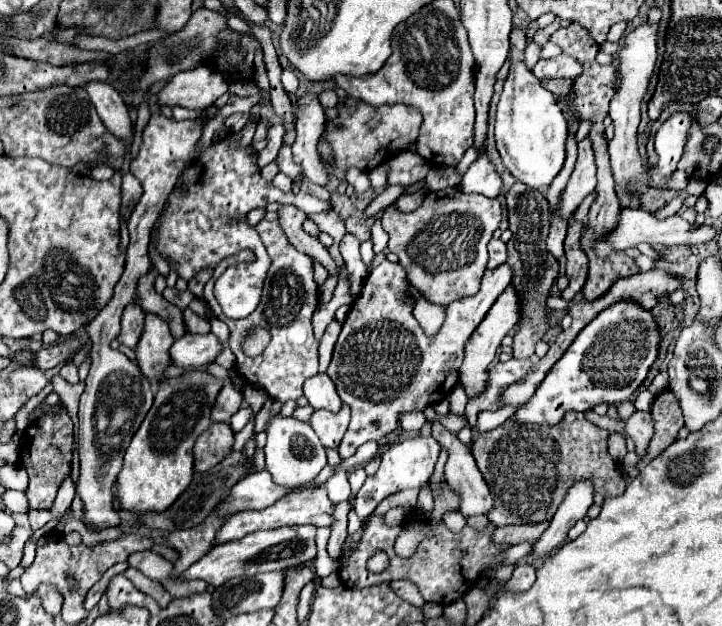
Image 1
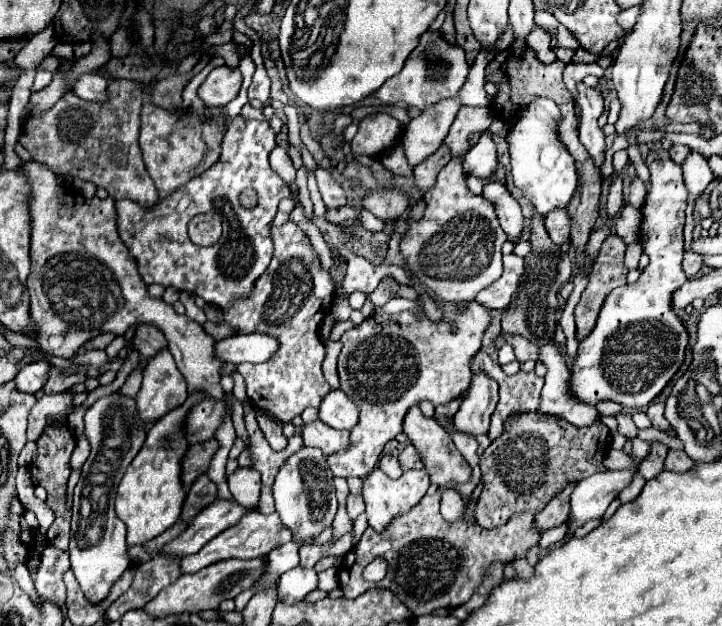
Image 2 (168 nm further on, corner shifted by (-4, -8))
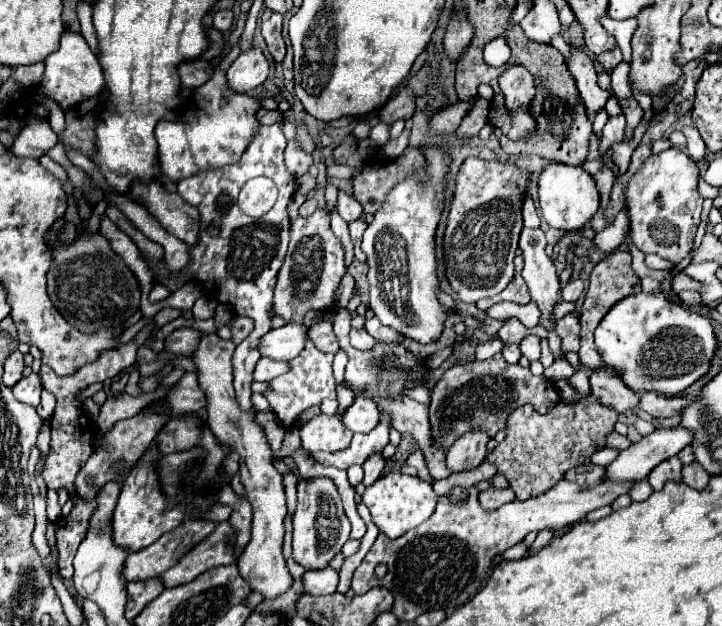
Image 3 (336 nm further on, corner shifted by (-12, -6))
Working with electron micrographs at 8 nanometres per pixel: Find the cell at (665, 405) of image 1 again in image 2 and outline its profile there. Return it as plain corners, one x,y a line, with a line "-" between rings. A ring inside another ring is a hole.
668,452
666,470
672,472
688,472
694,466
694,460
686,456
686,452

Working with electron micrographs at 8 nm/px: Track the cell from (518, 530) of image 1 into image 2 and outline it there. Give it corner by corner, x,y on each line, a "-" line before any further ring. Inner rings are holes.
568,484
564,490
560,490
560,494
556,494
552,498
552,502
548,502
548,506
544,510
540,510
540,514
536,514
536,526
542,532
546,532
554,526
560,526
562,522
568,520
572,488
574,488
574,484

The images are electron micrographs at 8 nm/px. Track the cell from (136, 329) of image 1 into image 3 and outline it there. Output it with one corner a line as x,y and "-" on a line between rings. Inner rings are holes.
178,328
164,340
164,352
190,356
200,340
200,332
194,328

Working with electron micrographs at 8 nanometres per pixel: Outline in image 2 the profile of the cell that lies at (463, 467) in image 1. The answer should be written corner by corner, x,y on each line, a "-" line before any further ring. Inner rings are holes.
412,406
412,410
408,410
408,414
404,416
404,434
408,438
408,442
416,448
416,452
422,458
424,470
430,476
430,482
438,482
438,484
446,484
450,480
454,482
466,482
472,474
470,466
466,464
466,460
462,458
462,454
456,450
450,434
446,430
442,430
442,426
434,420
434,418
426,418
418,406

